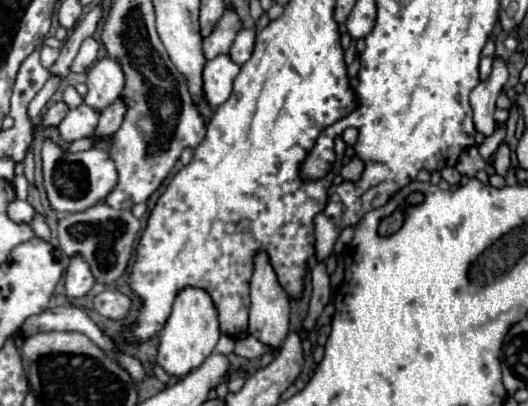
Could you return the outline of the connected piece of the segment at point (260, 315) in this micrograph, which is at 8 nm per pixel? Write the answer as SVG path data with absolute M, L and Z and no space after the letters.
M259 252L255 258L255 272L251 278L251 312L249 312L249 332L259 342L267 344L269 348L281 348L285 336L289 334L289 296L279 286L277 276L269 264L269 258Z

